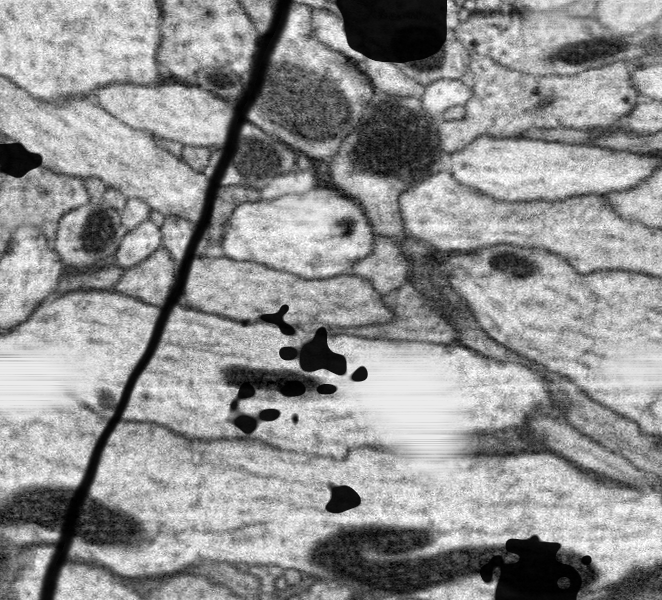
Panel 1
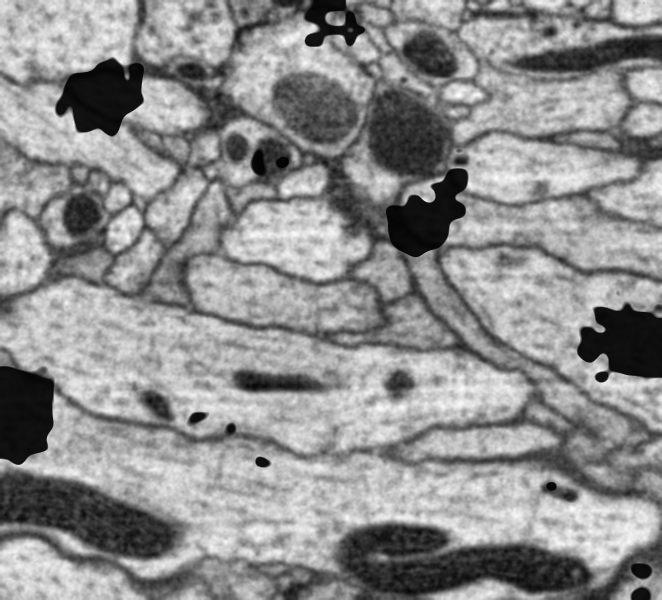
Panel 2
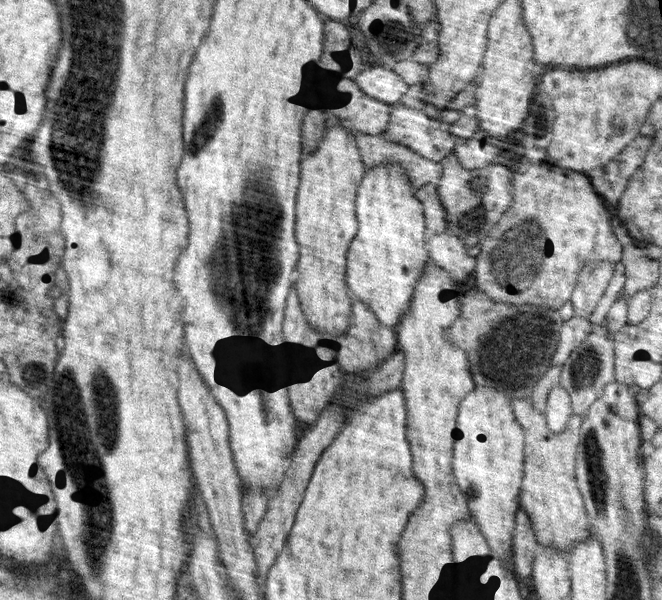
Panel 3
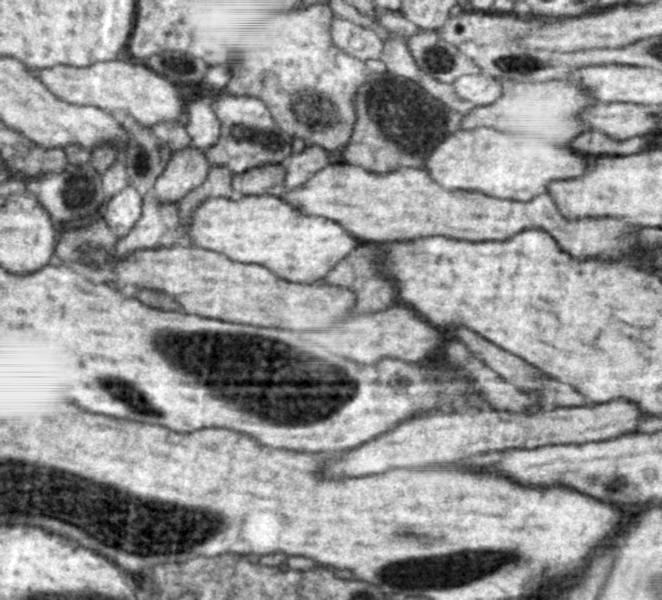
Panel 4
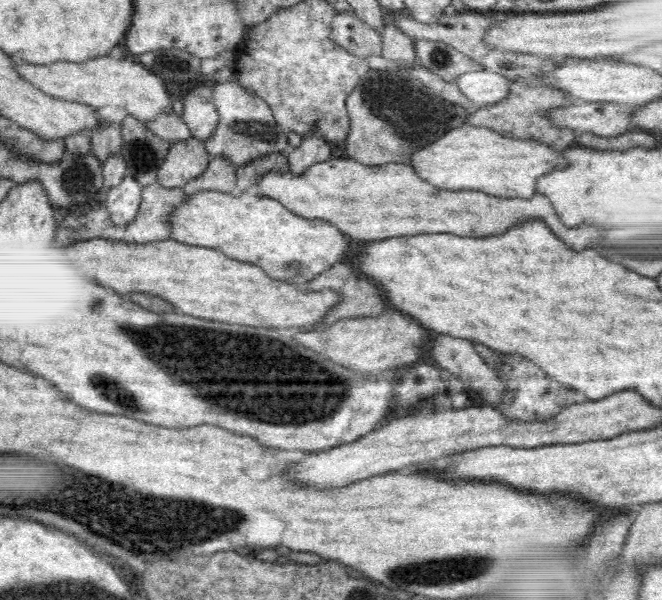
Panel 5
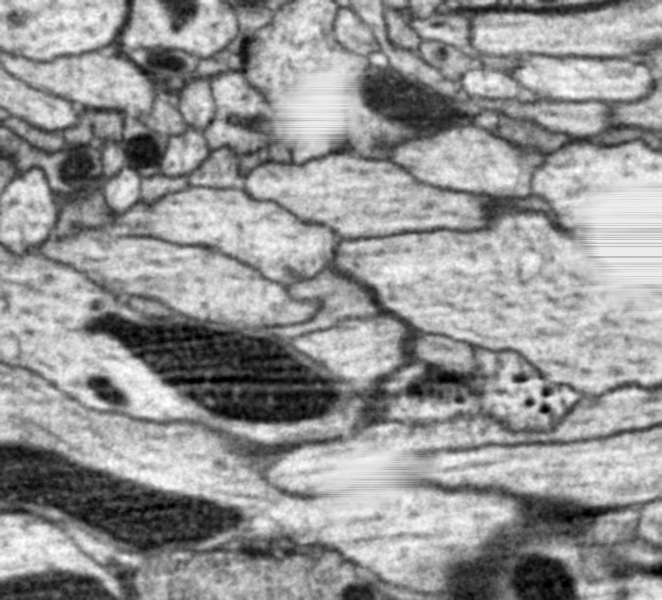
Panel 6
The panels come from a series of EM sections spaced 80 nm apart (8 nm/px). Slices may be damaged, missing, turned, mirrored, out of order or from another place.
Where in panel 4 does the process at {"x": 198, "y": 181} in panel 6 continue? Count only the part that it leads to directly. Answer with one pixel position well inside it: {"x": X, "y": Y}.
{"x": 219, "y": 182}

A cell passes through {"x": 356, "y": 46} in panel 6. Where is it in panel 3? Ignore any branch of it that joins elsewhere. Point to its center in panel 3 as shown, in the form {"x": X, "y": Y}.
{"x": 592, "y": 281}

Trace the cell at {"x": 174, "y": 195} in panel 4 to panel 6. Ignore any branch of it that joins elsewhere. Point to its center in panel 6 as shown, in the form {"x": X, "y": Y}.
{"x": 186, "y": 153}

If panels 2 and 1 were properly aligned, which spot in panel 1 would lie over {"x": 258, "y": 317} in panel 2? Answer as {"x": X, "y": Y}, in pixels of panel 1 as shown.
{"x": 243, "y": 312}

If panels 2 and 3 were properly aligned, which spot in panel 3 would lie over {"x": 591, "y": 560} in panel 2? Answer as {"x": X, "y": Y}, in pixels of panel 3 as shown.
{"x": 110, "y": 594}

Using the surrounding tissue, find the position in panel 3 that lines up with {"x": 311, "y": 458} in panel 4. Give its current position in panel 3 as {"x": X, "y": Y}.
{"x": 172, "y": 302}

